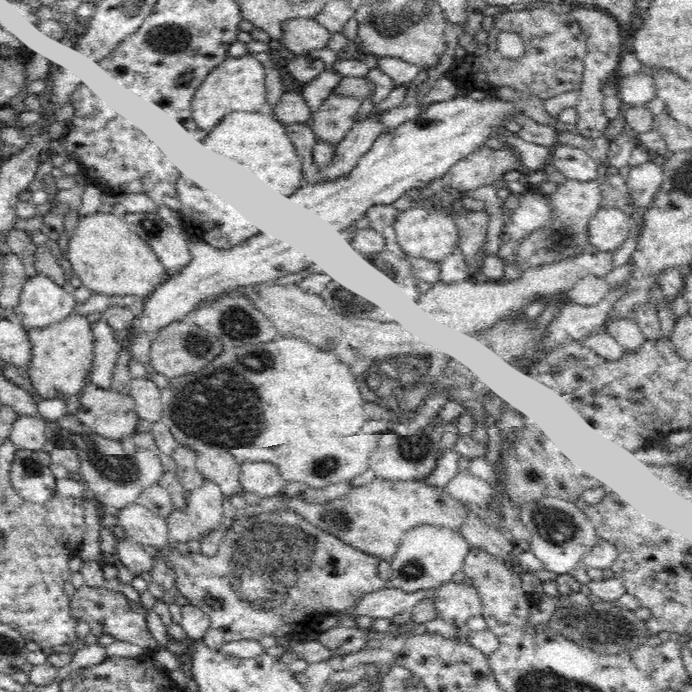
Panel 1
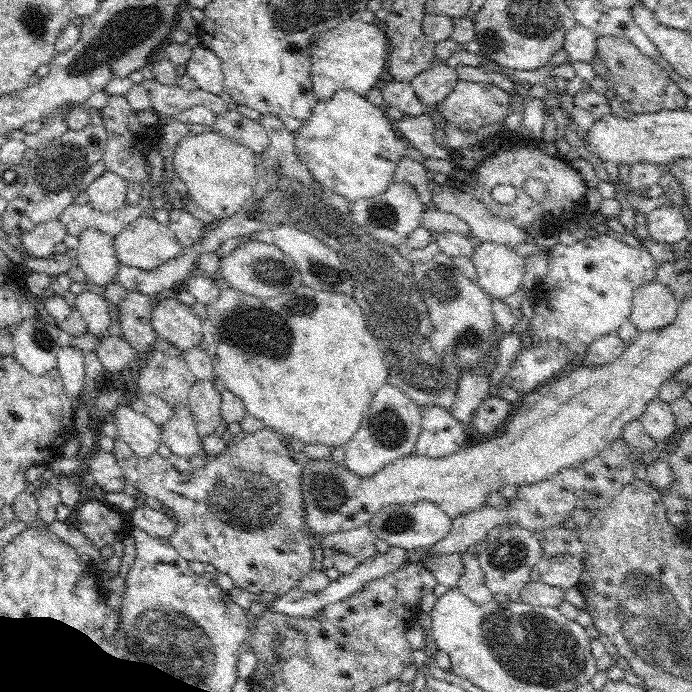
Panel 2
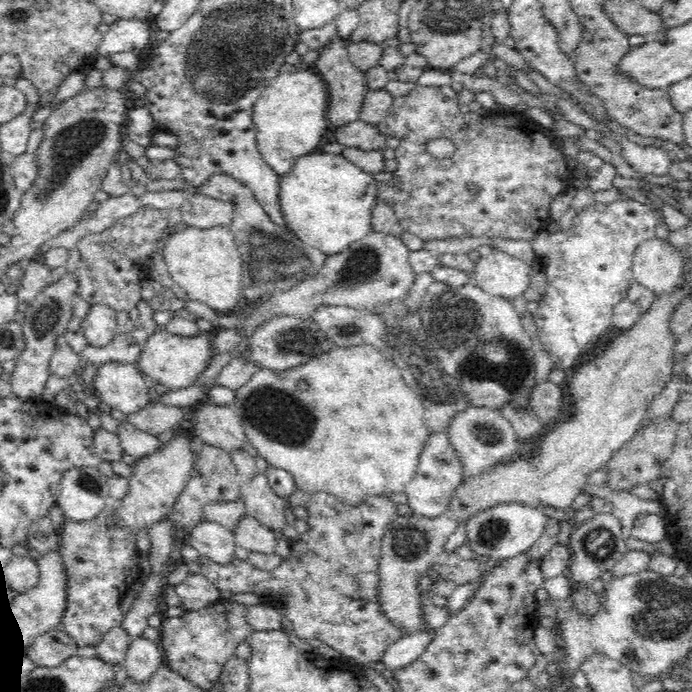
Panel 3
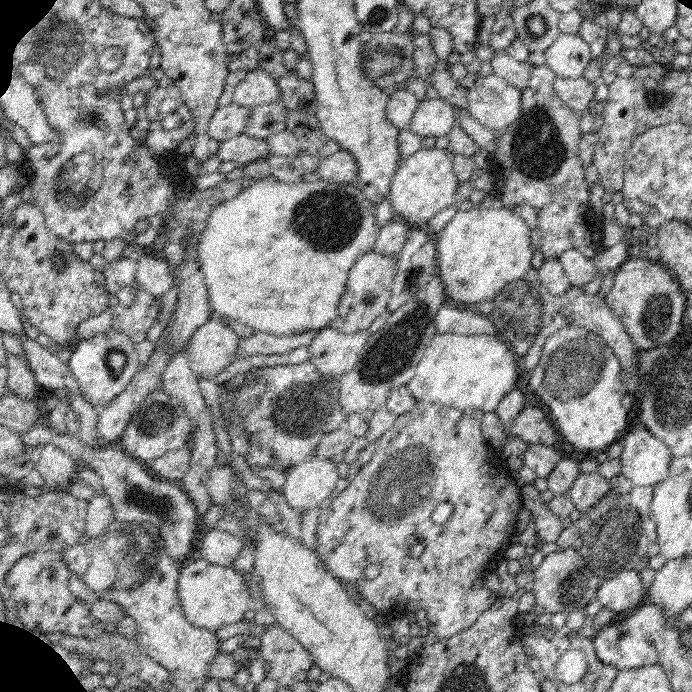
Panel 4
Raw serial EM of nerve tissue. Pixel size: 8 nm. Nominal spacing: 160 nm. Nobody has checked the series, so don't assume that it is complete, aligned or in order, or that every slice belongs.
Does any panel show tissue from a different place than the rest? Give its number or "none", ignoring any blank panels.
none

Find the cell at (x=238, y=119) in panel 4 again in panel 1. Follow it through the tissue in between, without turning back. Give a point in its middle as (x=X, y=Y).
(x=204, y=513)

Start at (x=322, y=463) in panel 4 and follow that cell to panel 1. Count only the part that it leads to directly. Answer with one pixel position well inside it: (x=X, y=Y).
(x=422, y=233)

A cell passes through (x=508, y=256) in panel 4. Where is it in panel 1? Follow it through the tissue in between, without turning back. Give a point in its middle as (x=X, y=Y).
(x=106, y=254)

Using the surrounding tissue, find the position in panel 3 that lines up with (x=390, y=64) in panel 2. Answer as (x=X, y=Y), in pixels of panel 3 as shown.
(x=326, y=103)

